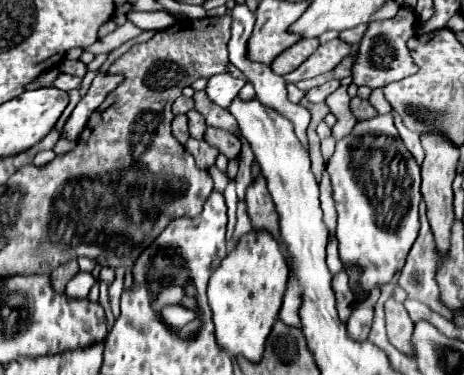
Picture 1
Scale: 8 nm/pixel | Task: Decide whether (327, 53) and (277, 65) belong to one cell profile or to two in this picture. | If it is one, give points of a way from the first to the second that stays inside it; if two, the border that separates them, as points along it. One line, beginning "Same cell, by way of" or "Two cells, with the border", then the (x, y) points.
Two cells, with the border (284, 77), (292, 72), (292, 70), (296, 70), (304, 60), (307, 60), (315, 53), (321, 43)

